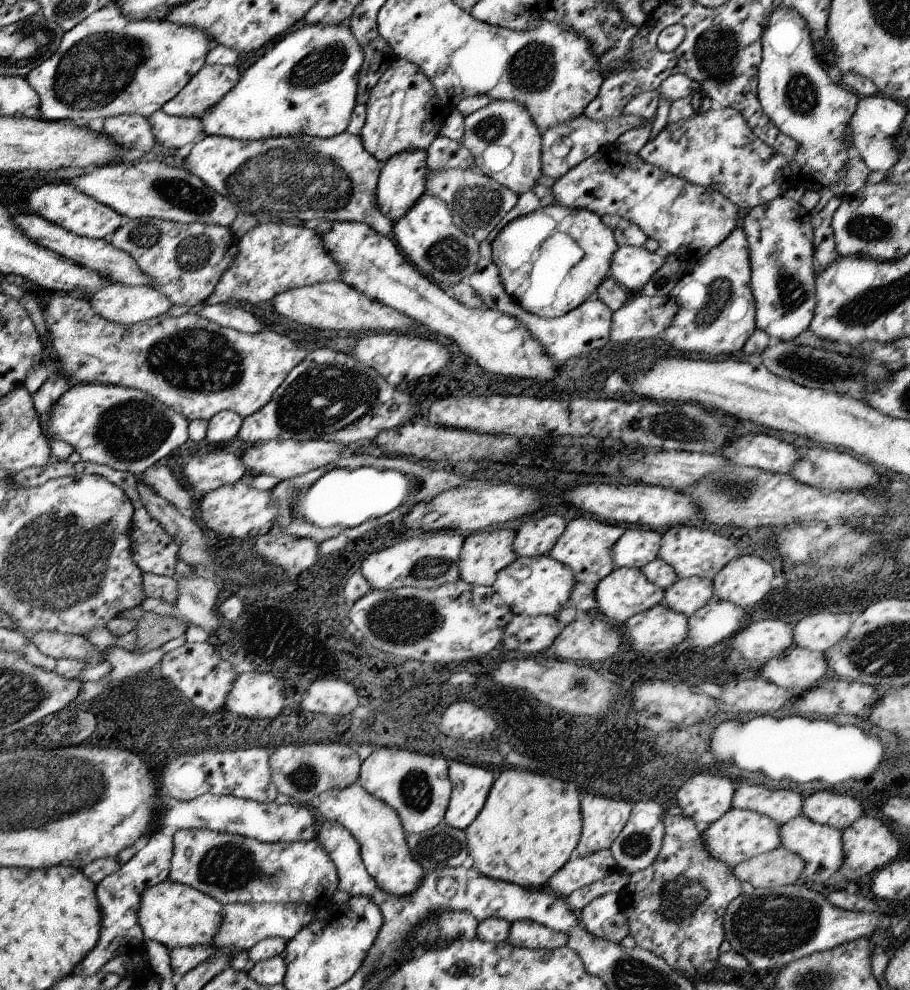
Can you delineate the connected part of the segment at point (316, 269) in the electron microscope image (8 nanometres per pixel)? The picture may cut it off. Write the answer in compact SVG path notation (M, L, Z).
M259 224L237 242L237 256L223 272L221 280L213 288L213 294L203 302L203 306L219 306L235 300L245 300L257 306L259 302L269 302L287 290L335 282L341 276L337 262L323 250L321 238L313 234L313 230L297 224Z

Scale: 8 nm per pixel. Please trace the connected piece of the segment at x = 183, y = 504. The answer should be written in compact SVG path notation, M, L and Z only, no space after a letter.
M153 464L143 474L139 474L137 480L141 480L141 484L145 484L145 486L151 486L157 496L171 502L175 508L179 508L179 512L189 514L189 508L193 504L191 492L183 490L183 486L175 480L175 476L171 474L171 470L167 466Z

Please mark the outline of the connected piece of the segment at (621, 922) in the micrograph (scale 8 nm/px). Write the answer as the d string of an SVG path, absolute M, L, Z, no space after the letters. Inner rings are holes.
M603 894L591 900L577 918L591 936L619 944L629 934L629 920L621 908L619 894Z

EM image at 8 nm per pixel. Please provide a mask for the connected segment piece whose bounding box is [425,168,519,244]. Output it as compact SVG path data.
M475 168L467 170L439 170L431 172L427 170L425 176L425 196L439 198L447 204L447 210L451 214L453 224L463 230L469 238L475 238L479 244L487 240L487 236L493 234L495 226L507 216L511 208L519 202L519 196L505 188L503 184L495 182L493 178L487 178L485 174L477 172Z

